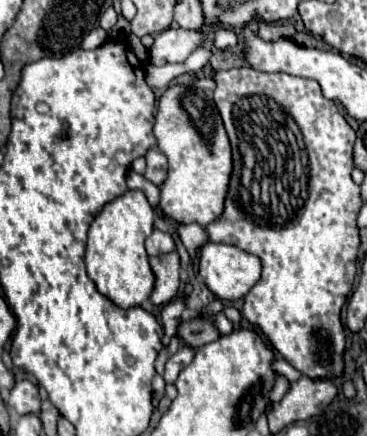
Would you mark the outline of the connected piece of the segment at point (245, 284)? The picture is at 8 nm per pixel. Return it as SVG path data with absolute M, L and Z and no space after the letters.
M206 244L200 250L200 278L206 282L210 292L220 300L236 302L248 294L248 290L260 280L260 260L236 246L228 244Z

